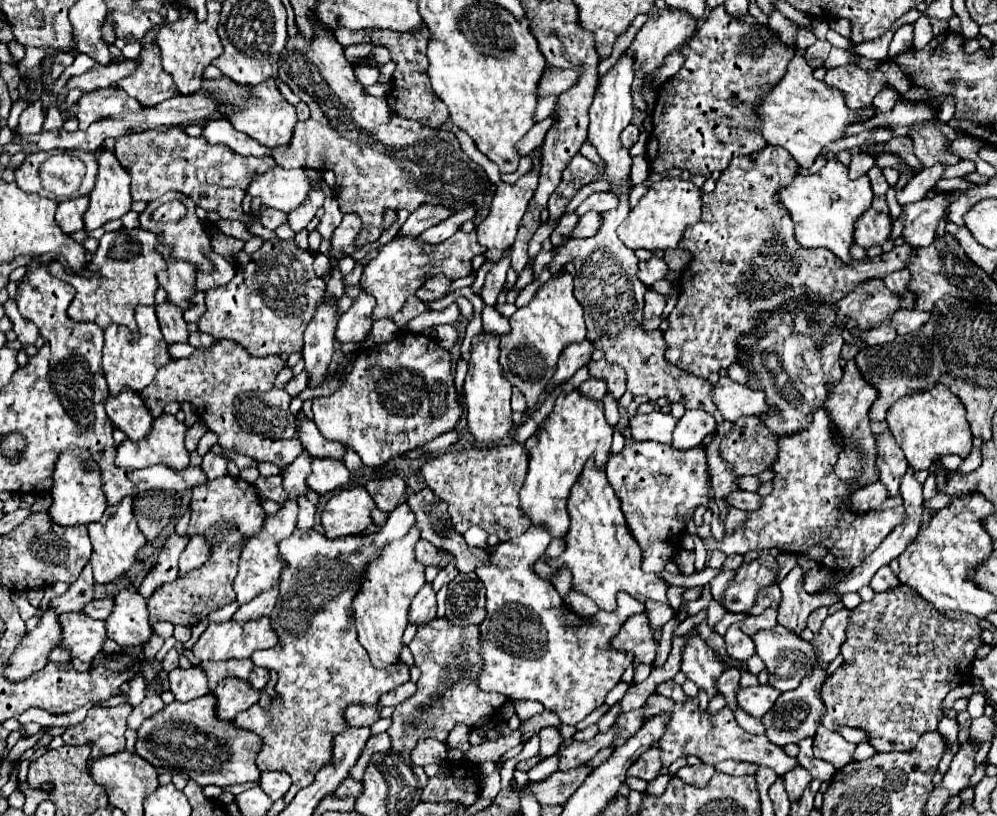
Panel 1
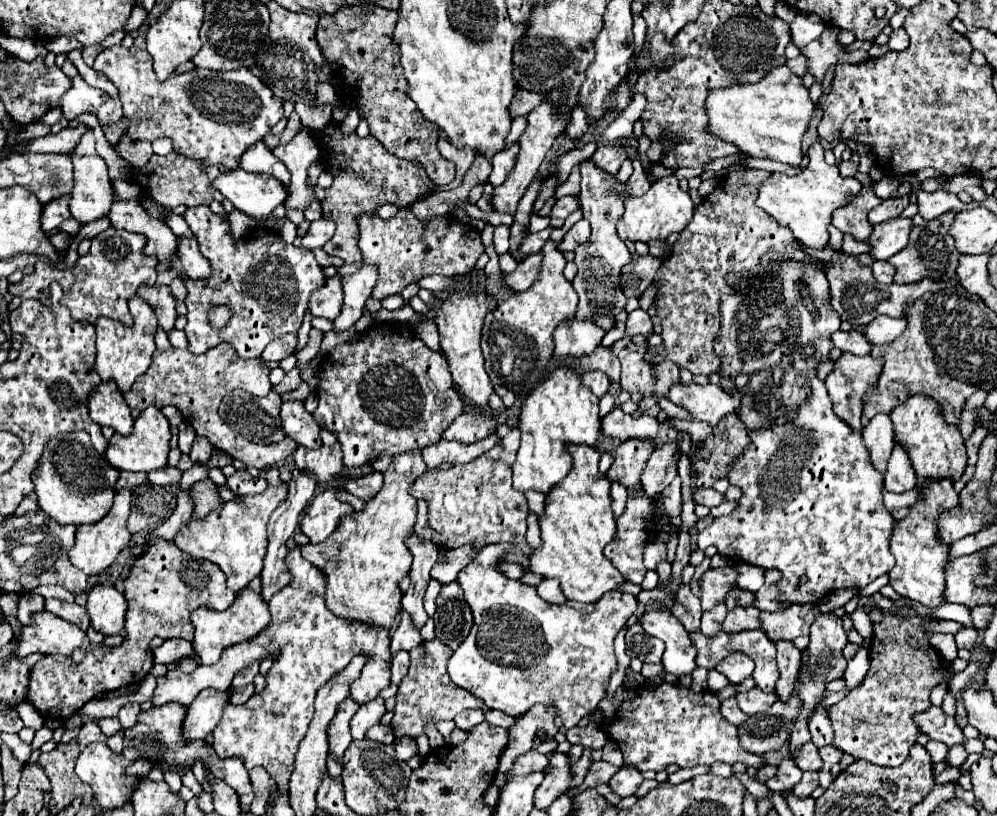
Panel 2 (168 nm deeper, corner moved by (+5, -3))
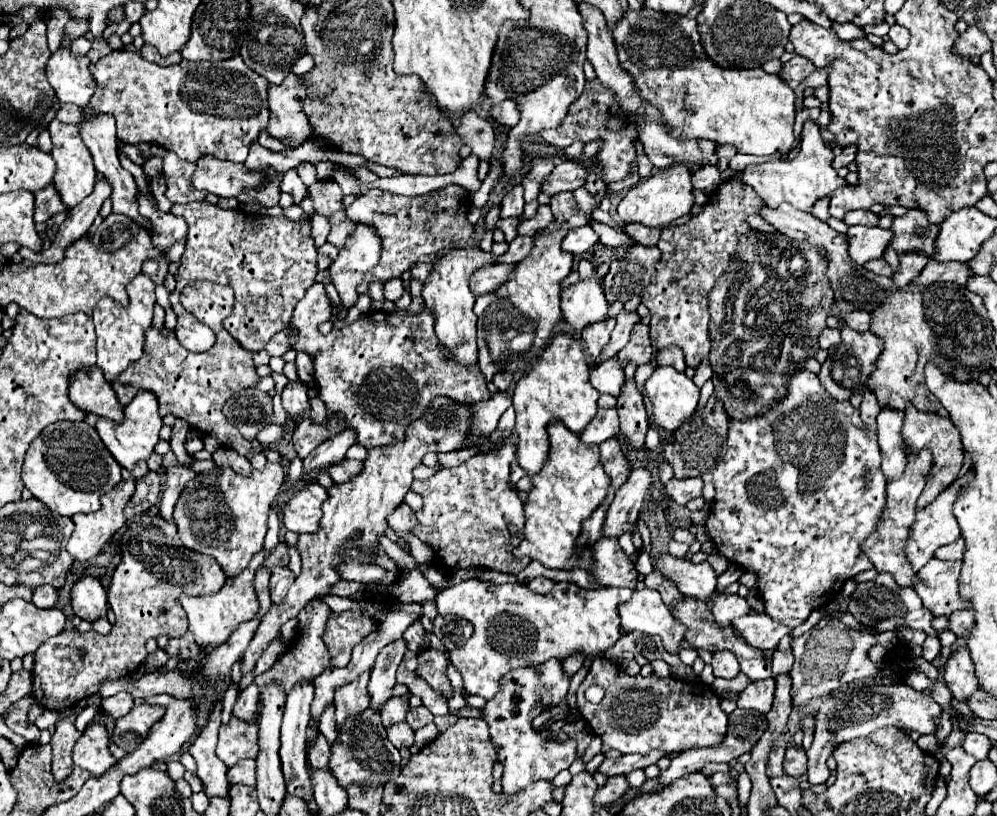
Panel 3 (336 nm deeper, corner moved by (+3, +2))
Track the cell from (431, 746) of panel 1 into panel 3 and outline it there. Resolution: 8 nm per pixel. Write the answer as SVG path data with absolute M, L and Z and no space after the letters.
M400 721L400 723L388 727L388 739L392 741L394 747L412 747L412 743L414 743L414 731L410 729L408 723Z

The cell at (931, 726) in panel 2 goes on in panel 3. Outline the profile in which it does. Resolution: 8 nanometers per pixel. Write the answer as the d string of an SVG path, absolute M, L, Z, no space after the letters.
M854 681L854 685L846 685L846 689L838 689L838 693L830 693L818 707L814 719L814 741L812 747L806 751L808 757L808 783L810 785L820 785L826 783L830 777L830 771L826 767L826 759L830 753L836 749L836 745L856 739L856 737L866 737L872 731L880 727L898 727L904 731L918 731L920 735L924 733L934 733L936 731L936 719L940 717L942 707L908 687L906 683L902 685L892 685L892 687L882 687L882 685L870 685L868 681Z

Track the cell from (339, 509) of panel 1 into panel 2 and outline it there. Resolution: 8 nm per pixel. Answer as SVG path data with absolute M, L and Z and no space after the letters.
M326 488L324 492L316 494L302 516L300 530L312 544L324 542L340 526L340 520L354 512L354 508L348 502L338 500L336 494L336 488Z

